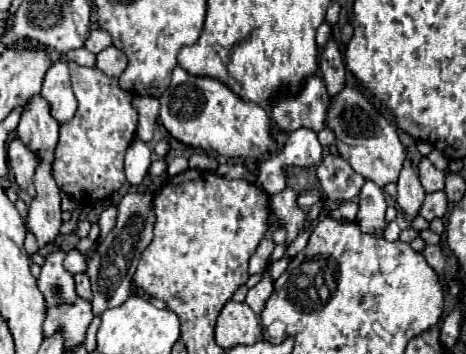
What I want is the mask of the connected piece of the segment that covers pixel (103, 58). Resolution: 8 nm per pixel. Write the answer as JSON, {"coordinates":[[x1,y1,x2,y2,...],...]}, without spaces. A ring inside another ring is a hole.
{"coordinates":[[110,45,108,49,104,49,104,51,98,53,96,67,100,71,104,71,108,77,120,77,122,71,126,69,126,65,128,65,126,55,120,49,116,49,114,45]]}

